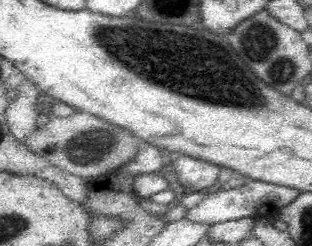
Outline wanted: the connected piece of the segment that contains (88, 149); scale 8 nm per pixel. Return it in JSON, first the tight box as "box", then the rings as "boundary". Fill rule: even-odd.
{"box":[24,111,142,181],"boundary":[[[76,111],[69,117],[51,118],[45,126],[32,132],[25,139],[24,147],[30,148],[52,165],[89,181],[99,175],[110,174],[118,167],[134,161],[142,142],[140,138],[123,127],[112,125],[84,111]]]}

